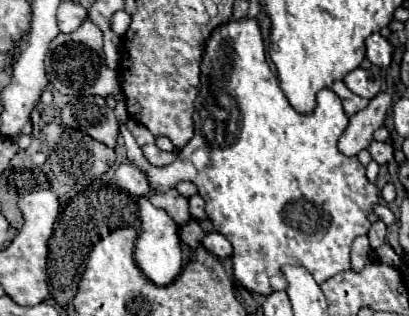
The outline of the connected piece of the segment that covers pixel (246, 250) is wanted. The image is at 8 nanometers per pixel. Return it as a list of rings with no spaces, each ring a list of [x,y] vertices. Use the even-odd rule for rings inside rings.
[[[229,18],[205,40],[205,52],[201,60],[201,90],[195,108],[195,136],[183,150],[179,150],[175,162],[159,168],[143,156],[141,146],[123,124],[127,120],[127,108],[123,100],[117,102],[115,116],[119,118],[127,157],[145,174],[149,188],[161,194],[175,188],[175,184],[181,180],[193,182],[207,202],[207,216],[215,230],[233,244],[231,260],[235,278],[257,294],[267,296],[275,290],[285,290],[281,264],[305,266],[319,284],[333,278],[337,272],[349,270],[351,244],[357,236],[369,232],[371,222],[367,220],[367,214],[371,212],[373,204],[379,202],[379,192],[375,184],[367,180],[365,166],[357,158],[343,156],[337,150],[337,140],[349,122],[345,110],[341,108],[341,100],[337,100],[337,94],[329,88],[323,88],[317,92],[317,106],[311,114],[297,112],[281,92],[277,76],[269,70],[259,20]],[[231,78],[235,80],[233,92],[229,92]],[[199,146],[205,146],[211,152],[213,164],[205,170],[197,170],[191,162],[191,154]]]

